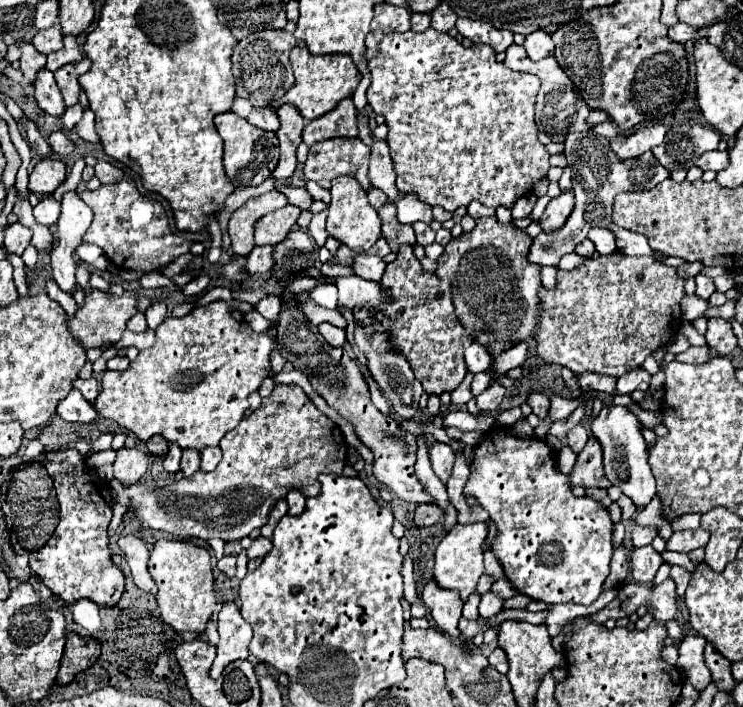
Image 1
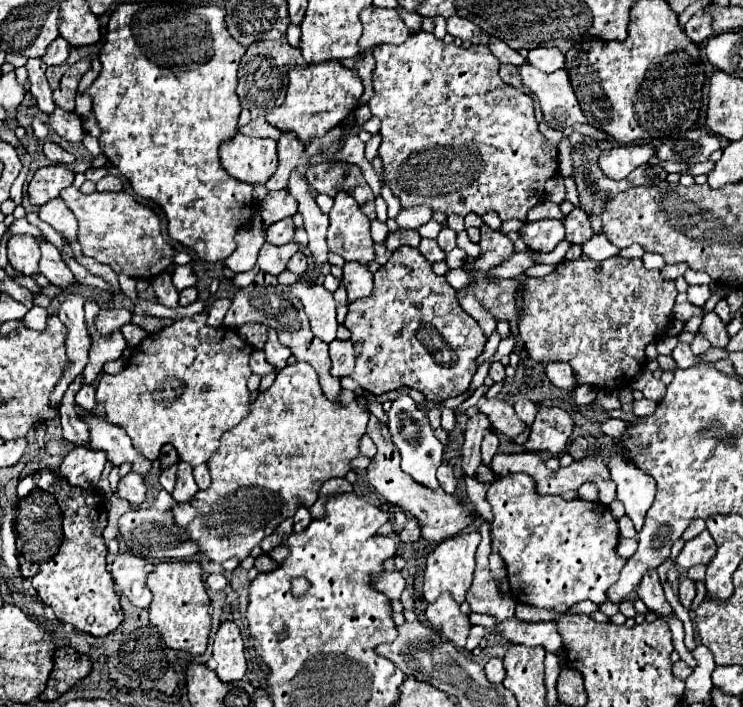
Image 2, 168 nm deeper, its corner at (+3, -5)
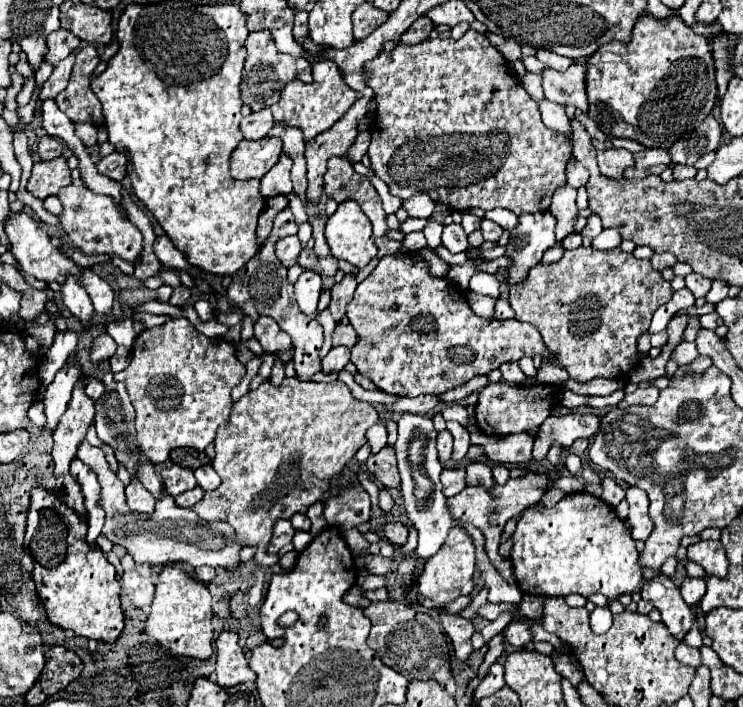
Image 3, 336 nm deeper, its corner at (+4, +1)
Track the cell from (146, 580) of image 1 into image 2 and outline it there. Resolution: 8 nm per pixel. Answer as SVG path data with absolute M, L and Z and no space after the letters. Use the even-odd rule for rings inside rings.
M130 551L118 553L112 563L112 577L118 585L118 591L128 597L128 601L140 609L148 609L152 593L146 587L150 565L146 559L132 555Z

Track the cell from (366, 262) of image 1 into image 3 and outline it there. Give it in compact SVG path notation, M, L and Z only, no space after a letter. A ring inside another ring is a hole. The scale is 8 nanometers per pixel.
M353 273L345 275L341 283L335 283L331 287L331 303L329 303L329 311L333 315L333 319L339 323L341 317L345 315L345 307L347 303L353 299L353 293L357 289L357 277Z

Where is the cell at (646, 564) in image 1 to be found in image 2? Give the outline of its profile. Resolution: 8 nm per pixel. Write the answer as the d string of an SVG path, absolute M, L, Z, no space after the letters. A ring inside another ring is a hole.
M648 571L648 575L644 575L644 579L638 587L638 595L644 601L644 605L648 607L648 611L656 613L662 619L672 617L672 607L664 597L664 589L660 585L660 579L658 579L656 571Z

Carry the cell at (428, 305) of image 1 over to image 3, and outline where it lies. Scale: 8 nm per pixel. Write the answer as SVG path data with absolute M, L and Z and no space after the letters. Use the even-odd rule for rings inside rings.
M417 251L381 257L373 273L359 283L353 301L347 305L347 317L357 331L357 343L351 349L351 363L363 377L369 377L385 393L397 393L403 397L417 397L425 393L443 395L445 391L467 383L475 375L487 375L501 363L519 361L521 357L543 355L549 361L557 359L551 355L533 325L517 319L497 321L477 317L463 291L451 285L445 277L433 277L429 273L429 263L425 259L417 259Z

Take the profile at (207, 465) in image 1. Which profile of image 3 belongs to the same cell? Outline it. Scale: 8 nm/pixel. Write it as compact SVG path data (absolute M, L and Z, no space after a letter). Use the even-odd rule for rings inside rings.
M211 463L197 467L197 469L195 469L195 479L197 479L197 483L199 483L199 487L201 487L203 491L217 489L217 487L219 487L219 481L221 481L219 475L215 473L215 469L211 467Z

